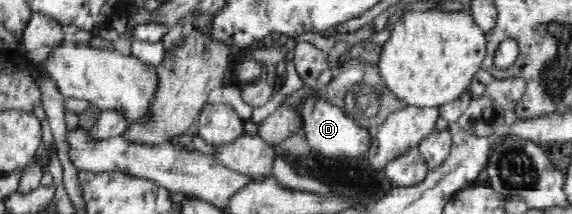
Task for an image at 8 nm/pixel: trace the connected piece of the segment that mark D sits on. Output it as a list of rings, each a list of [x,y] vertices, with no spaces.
[[[312,96],[303,100],[300,113],[304,115],[305,137],[309,145],[315,150],[319,157],[365,157],[371,147],[371,133],[367,128],[360,127],[352,119],[332,103],[322,97]]]

